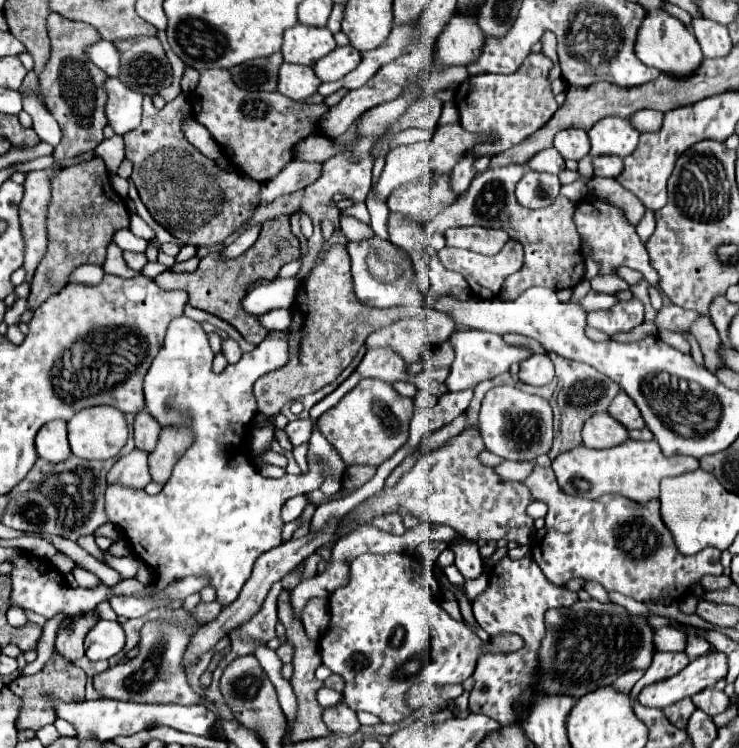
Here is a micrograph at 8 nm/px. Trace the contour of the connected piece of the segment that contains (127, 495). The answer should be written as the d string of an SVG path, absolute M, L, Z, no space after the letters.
M178 317L168 325L166 341L152 361L146 377L144 377L144 395L146 395L146 411L162 425L180 425L190 423L196 435L194 445L180 457L176 463L168 483L158 495L148 495L144 491L110 483L106 489L106 513L108 519L122 529L128 545L138 559L142 559L154 571L154 585L164 589L188 575L210 575L212 587L216 587L216 601L224 607L236 601L240 589L248 581L254 561L278 547L280 533L282 533L282 519L280 509L282 505L296 495L310 493L324 483L326 465L322 461L308 461L306 475L284 475L280 479L266 479L262 477L252 459L248 449L248 429L250 421L258 413L258 405L252 393L252 387L258 377L276 371L288 363L288 341L282 331L272 331L260 345L256 345L250 353L244 353L236 365L228 365L226 371L220 375L212 373L212 349L208 343L208 335L200 323Z

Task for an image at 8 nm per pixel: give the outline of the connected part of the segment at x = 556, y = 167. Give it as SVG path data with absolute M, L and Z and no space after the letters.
M550 147L550 149L536 153L536 157L532 157L532 161L528 161L528 167L532 171L544 171L544 173L558 175L564 169L564 159L554 147Z

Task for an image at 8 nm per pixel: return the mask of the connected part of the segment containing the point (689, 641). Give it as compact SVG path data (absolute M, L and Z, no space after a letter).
M688 635L686 637L684 653L688 653L690 659L696 659L702 653L708 653L708 651L710 651L710 645L708 645L708 641L704 641L704 637L698 637L698 635Z

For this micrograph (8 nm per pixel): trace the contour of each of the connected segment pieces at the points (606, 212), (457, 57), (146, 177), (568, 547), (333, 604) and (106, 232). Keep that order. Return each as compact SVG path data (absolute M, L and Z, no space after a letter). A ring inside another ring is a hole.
M586 195L586 199L582 203L576 205L576 213L574 213L574 223L576 229L580 233L580 237L592 247L592 255L590 259L594 259L600 265L600 273L614 273L616 267L630 267L642 273L642 277L650 283L650 285L658 285L658 273L652 269L650 261L648 261L648 251L642 245L640 237L636 235L636 227L630 225L624 217L624 213L618 207L612 207L604 201L600 201L594 195Z
M454 15L450 23L444 27L434 61L440 67L450 65L468 65L480 55L484 45L484 33L478 27L478 19L474 15Z
M184 92L164 109L156 109L152 97L146 95L140 127L124 135L126 159L134 163L132 181L152 217L182 243L210 247L222 243L252 217L258 207L260 183L238 171L222 171L194 149L182 131L182 119L190 113L192 105Z
M534 465L522 485L530 489L534 499L548 505L546 533L536 547L538 551L532 551L532 559L554 585L566 585L572 577L584 577L642 603L656 599L680 601L704 575L722 575L718 549L702 549L692 557L684 557L676 549L672 533L668 533L660 517L658 499L640 505L622 495L604 495L596 501L572 497L562 493L554 471L540 465Z
M402 553L356 557L350 563L348 585L336 589L328 603L332 629L320 639L322 663L342 675L346 683L342 699L352 711L374 713L384 723L398 723L412 713L404 695L414 683L464 683L482 653L508 653L524 645L518 635L504 633L482 647L482 641L462 621L454 621L438 605L420 575L414 575L412 559ZM398 633L402 633L400 643L394 641Z
M100 157L60 169L52 175L52 199L46 215L48 249L30 283L28 309L38 309L52 293L60 293L76 267L86 263L104 263L106 247L118 229L130 225L130 213L124 199L112 189L110 175Z

